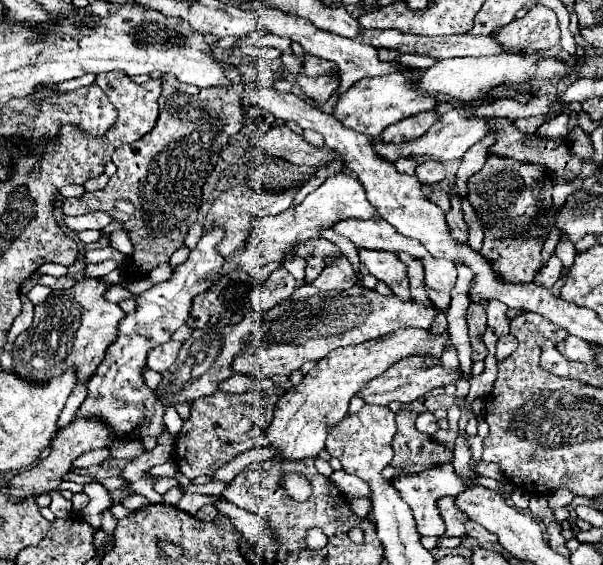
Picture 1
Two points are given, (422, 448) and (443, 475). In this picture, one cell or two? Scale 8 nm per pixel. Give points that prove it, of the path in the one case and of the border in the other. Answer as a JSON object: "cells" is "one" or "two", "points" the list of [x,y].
{"cells":"two","points":[[398,475],[419,475],[420,472],[426,471],[427,469],[439,467],[445,463],[448,463],[449,461],[452,461]]}

